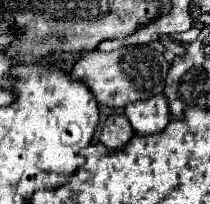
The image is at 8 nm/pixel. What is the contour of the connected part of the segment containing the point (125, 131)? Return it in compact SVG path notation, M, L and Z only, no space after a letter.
M109 115L101 129L101 143L107 149L119 149L133 137L133 129L125 115Z

